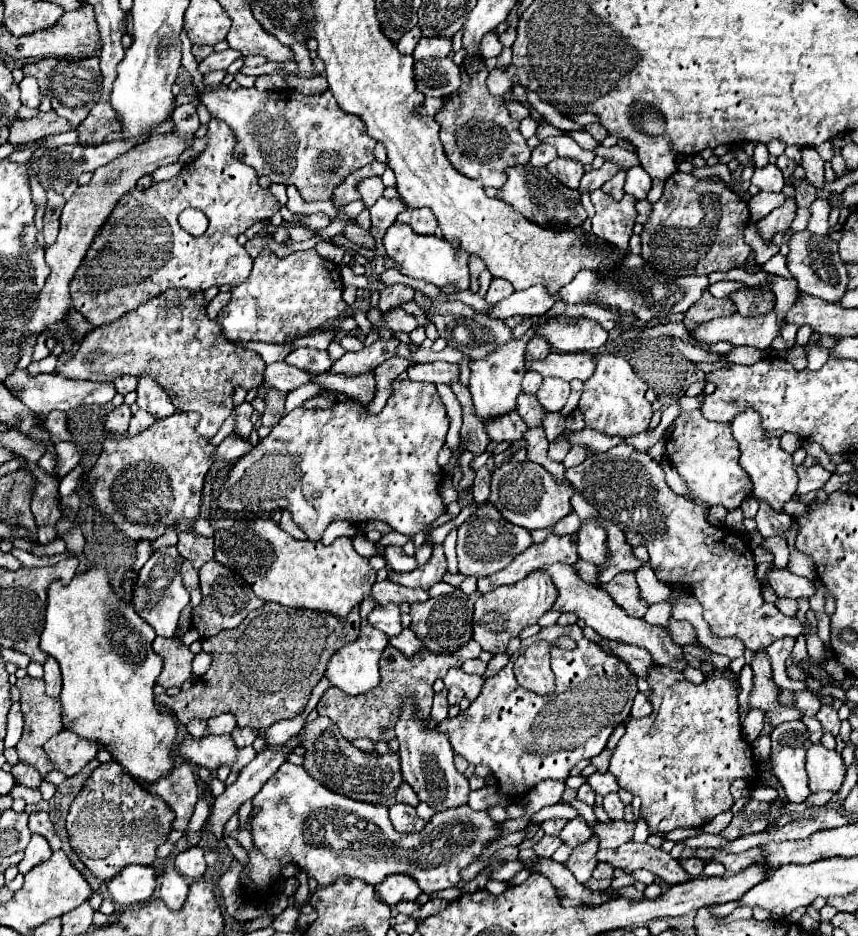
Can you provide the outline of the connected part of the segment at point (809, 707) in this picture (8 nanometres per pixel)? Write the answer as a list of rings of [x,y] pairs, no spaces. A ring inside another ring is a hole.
[[[796,691],[792,705],[798,707],[808,717],[814,717],[816,711],[822,707],[820,701],[818,701],[818,697],[814,693],[810,693],[810,691]]]

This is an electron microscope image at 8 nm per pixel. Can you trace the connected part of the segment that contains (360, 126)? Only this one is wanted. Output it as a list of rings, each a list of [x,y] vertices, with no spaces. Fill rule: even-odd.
[[[204,89],[196,93],[198,101],[206,105],[214,119],[224,121],[232,133],[236,135],[236,151],[234,155],[242,159],[242,163],[250,165],[258,175],[266,175],[274,183],[294,185],[300,191],[304,201],[330,201],[334,189],[352,173],[370,165],[374,157],[376,141],[368,137],[364,123],[356,115],[344,113],[332,91],[322,95],[302,95],[298,91],[258,91],[258,89]]]

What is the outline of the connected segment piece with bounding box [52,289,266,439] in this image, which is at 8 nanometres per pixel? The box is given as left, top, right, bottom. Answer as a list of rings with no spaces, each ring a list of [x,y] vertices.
[[[170,289],[154,299],[150,299],[148,303],[140,305],[136,311],[126,313],[124,317],[120,317],[118,321],[110,323],[110,325],[102,325],[98,329],[94,329],[92,333],[88,333],[88,337],[80,343],[80,349],[76,351],[76,355],[62,367],[56,367],[52,373],[64,375],[66,379],[86,379],[86,381],[114,381],[120,375],[150,375],[152,379],[156,379],[164,391],[168,393],[168,397],[172,399],[174,407],[178,411],[184,413],[198,413],[200,415],[200,425],[196,427],[198,435],[212,439],[218,429],[222,427],[224,419],[232,413],[232,397],[234,391],[238,387],[256,387],[262,383],[262,375],[264,375],[264,367],[266,363],[262,361],[262,357],[254,351],[242,349],[238,345],[234,345],[232,341],[224,339],[220,325],[212,319],[208,319],[206,315],[206,307],[204,307],[204,299],[202,293],[190,293],[186,289]]]

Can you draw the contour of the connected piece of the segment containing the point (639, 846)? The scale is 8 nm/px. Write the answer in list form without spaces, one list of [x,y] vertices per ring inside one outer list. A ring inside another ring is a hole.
[[[628,841],[628,843],[624,843],[624,847],[618,847],[618,849],[600,849],[596,853],[596,859],[606,861],[612,867],[620,867],[624,871],[648,869],[670,885],[686,883],[686,881],[692,879],[682,869],[682,865],[676,859],[670,857],[670,853],[666,853],[662,849],[656,849],[648,843]]]

